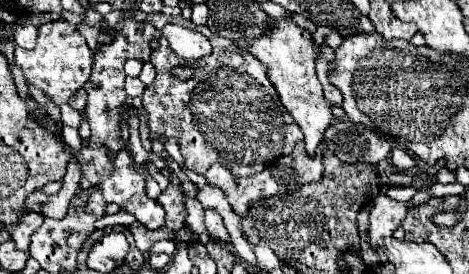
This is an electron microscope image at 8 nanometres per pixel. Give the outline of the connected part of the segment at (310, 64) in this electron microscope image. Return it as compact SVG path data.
M273 18L273 30L269 34L263 34L261 38L255 38L253 44L235 42L231 50L243 48L251 52L255 58L259 58L263 64L267 64L269 80L273 82L279 100L287 108L287 112L293 116L293 120L299 124L299 128L305 134L305 150L313 158L317 146L323 142L325 130L331 126L333 120L333 104L325 100L317 72L315 72L315 60L321 56L321 50L315 46L311 34L299 26L295 26L291 20L277 20Z

